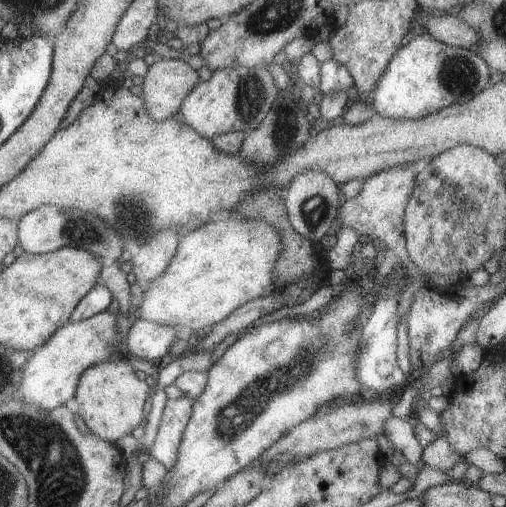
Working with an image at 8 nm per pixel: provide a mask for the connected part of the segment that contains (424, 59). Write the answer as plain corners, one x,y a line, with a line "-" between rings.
423,31
395,51
373,88
369,105
385,118
420,119
450,104
465,104
485,85
487,88
490,73
489,66
474,51
443,44

